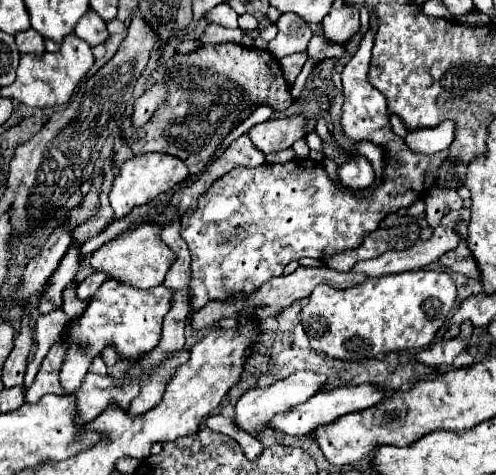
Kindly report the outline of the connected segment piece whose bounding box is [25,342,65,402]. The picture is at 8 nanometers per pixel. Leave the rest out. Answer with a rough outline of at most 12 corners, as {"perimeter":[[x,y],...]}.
{"perimeter":[[63,344],[51,346],[37,372],[25,392],[27,402],[45,394],[63,394],[59,368]]}

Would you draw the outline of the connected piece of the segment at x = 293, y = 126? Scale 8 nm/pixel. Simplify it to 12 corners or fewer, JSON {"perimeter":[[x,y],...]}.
{"perimeter":[[303,114],[255,124],[247,134],[263,154],[309,134]]}

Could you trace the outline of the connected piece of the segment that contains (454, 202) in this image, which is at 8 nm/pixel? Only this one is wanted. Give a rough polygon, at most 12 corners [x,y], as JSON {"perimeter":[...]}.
{"perimeter":[[433,188],[425,196],[425,219],[439,226],[445,210],[463,206],[455,188]]}

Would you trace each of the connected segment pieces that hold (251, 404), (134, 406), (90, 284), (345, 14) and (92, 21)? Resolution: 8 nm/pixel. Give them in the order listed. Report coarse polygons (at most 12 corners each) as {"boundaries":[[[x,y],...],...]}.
{"boundaries":[[[295,372],[247,390],[235,426],[251,436],[323,388],[325,376]],[[183,350],[171,364],[157,368],[143,382],[141,394],[129,406],[129,416],[139,418],[155,408],[165,394],[175,370],[189,360]],[[93,272],[79,286],[77,294],[83,300],[91,300],[97,288],[107,280],[101,272]],[[359,8],[331,10],[323,22],[327,40],[347,42],[359,30]],[[87,10],[75,34],[91,48],[109,38],[105,22]]]}

